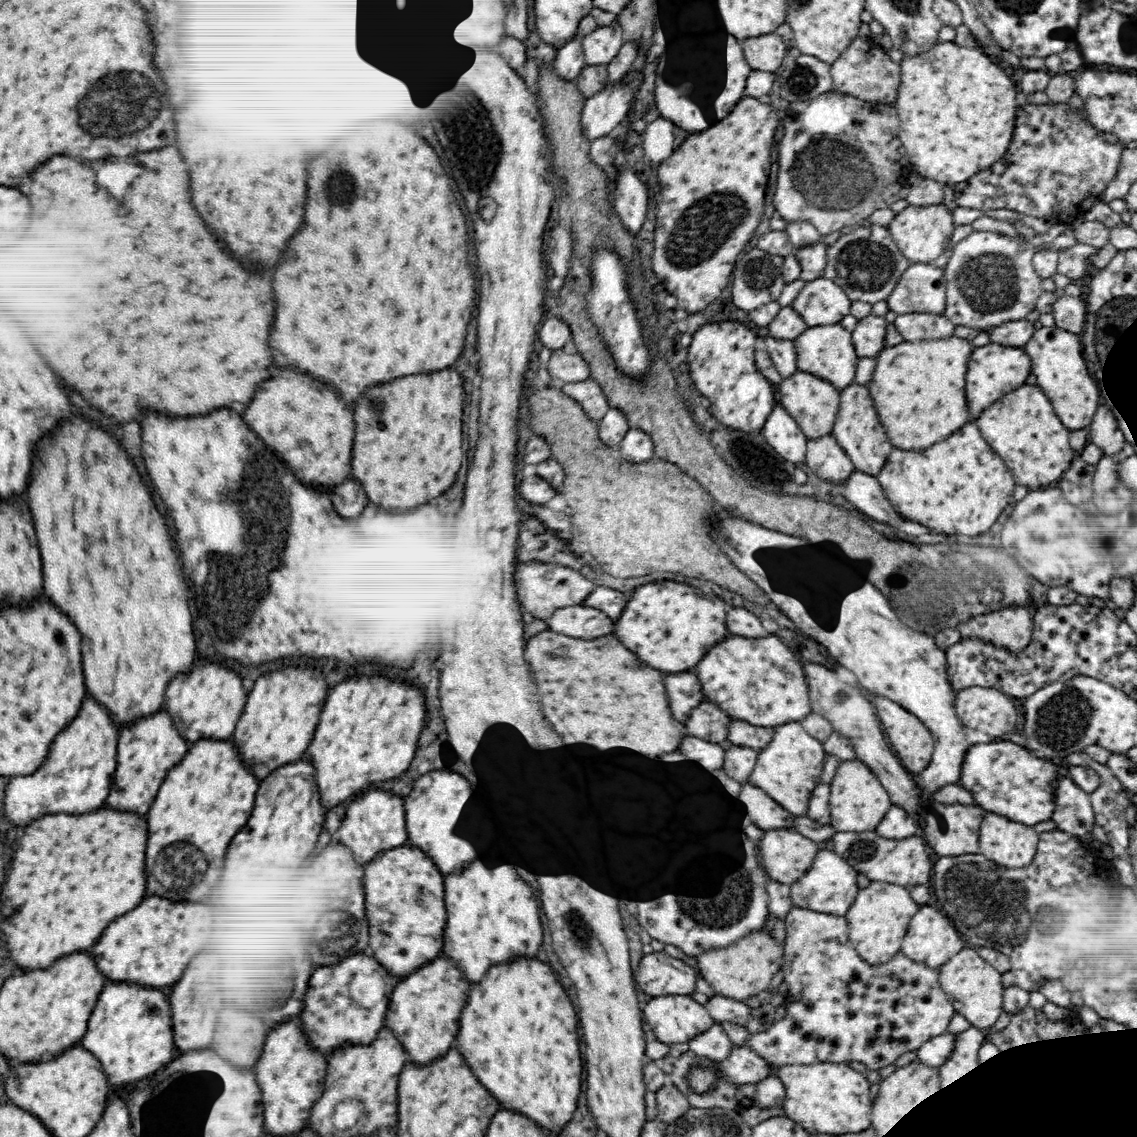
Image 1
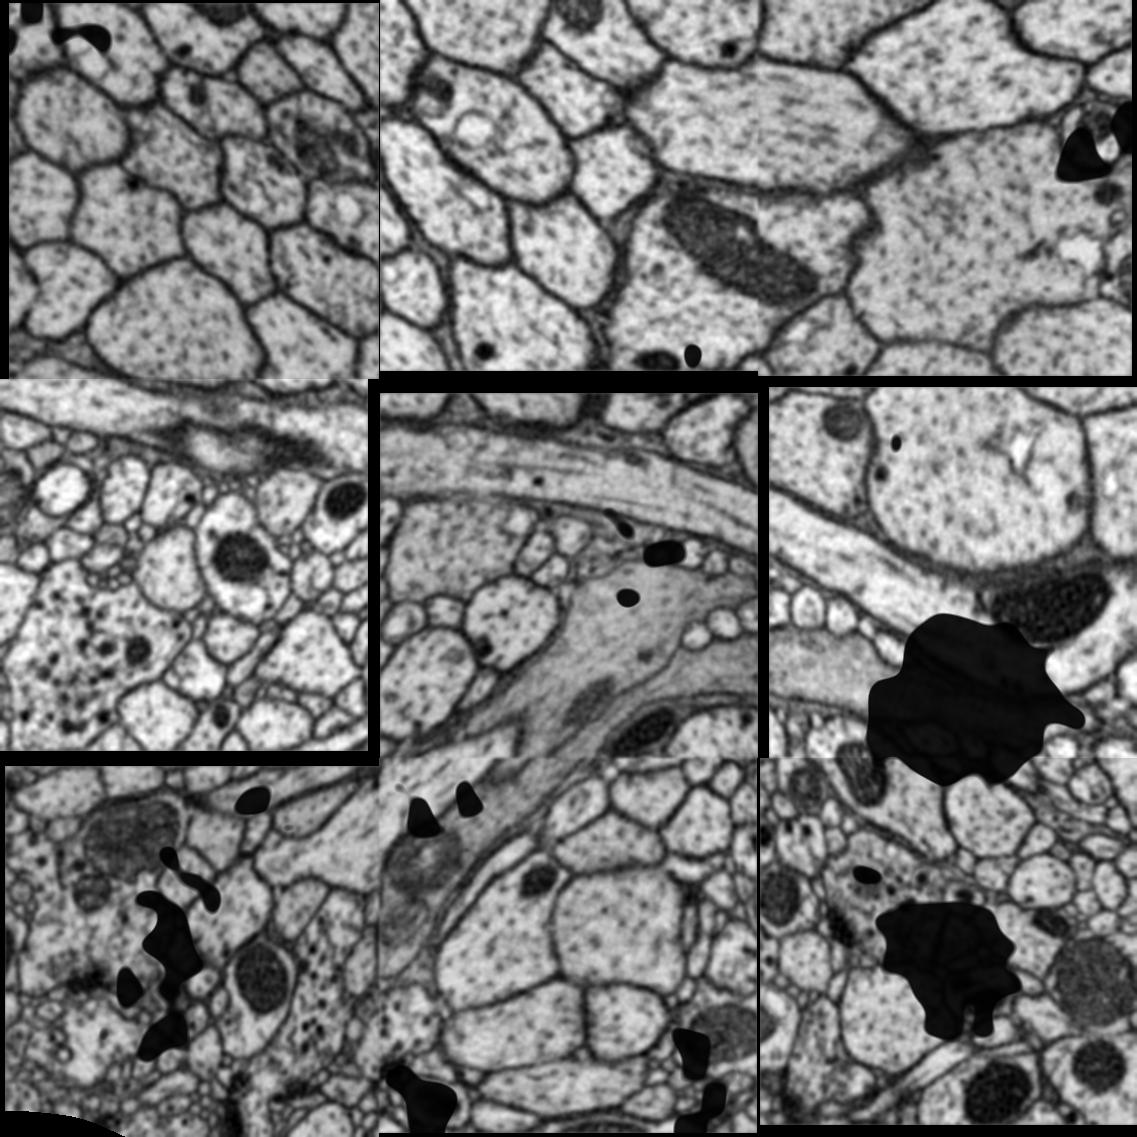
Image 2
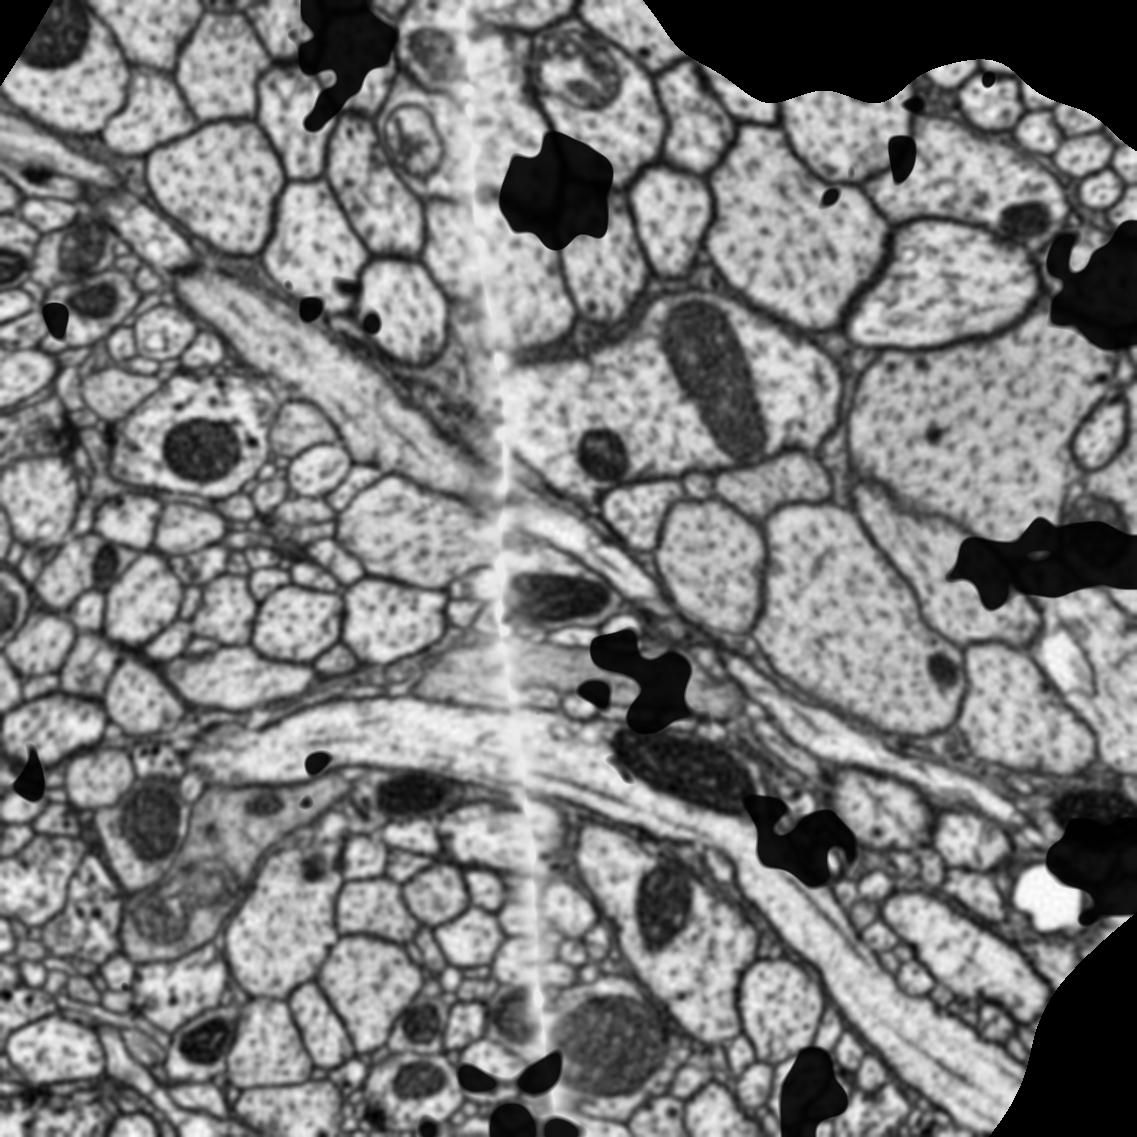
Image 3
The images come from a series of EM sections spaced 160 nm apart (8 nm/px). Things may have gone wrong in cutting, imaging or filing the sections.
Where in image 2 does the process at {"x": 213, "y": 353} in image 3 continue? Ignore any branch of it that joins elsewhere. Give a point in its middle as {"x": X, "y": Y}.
{"x": 175, "y": 491}

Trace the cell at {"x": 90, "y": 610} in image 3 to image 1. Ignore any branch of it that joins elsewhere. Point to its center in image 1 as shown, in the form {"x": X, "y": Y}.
{"x": 897, "y": 822}

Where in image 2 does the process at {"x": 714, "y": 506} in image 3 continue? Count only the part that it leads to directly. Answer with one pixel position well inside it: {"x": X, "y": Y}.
{"x": 819, "y": 447}

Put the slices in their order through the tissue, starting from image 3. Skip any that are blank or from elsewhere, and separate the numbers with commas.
3, 1, 2

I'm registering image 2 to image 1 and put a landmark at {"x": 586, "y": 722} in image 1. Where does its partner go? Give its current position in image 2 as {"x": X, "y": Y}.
{"x": 435, "y": 520}

